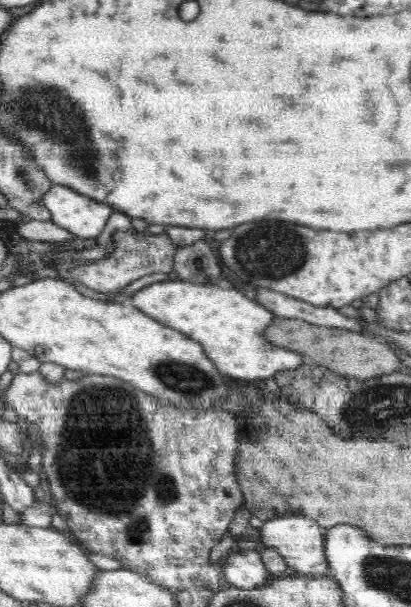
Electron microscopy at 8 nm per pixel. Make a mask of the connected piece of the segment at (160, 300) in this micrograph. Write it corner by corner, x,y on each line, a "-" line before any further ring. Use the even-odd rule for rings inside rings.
166,280
155,282
134,293
131,298
131,305
136,306
140,311
146,312
146,315
157,319
158,322
166,324
168,327
185,332
190,338
202,343
202,348
206,355
214,361
214,366
218,371
226,372
232,378
256,379
271,378
280,371
294,370
296,367
301,369
307,366
307,360
304,355
292,351
288,348
274,346
274,343
266,339
265,330
274,322
275,313
264,309
256,301
244,297
239,288
229,287
223,284
196,284
186,280

